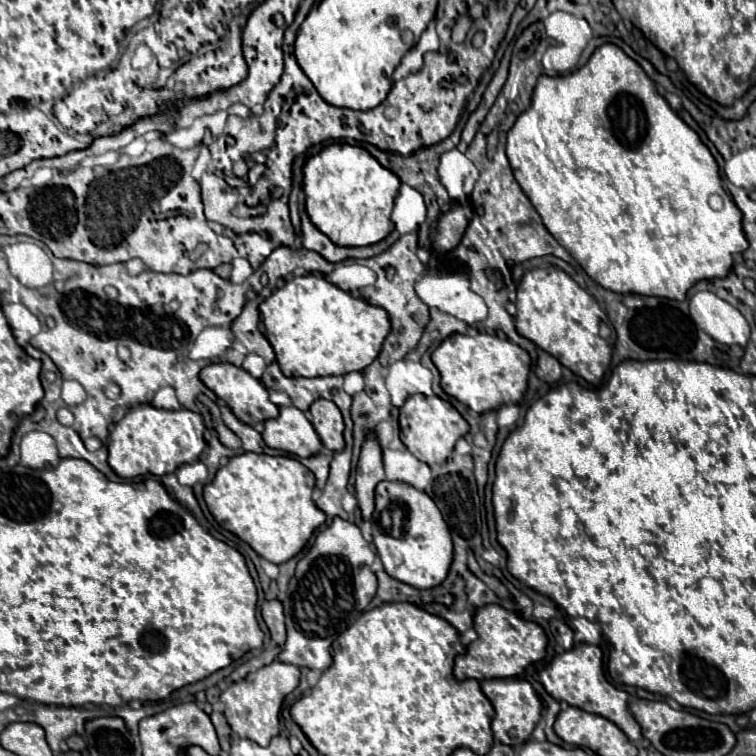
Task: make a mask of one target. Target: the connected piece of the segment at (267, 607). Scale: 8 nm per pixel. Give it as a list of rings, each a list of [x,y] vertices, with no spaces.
[[[268,600],[262,604],[262,618],[266,622],[266,626],[270,628],[272,632],[272,638],[276,642],[282,642],[284,640],[284,634],[286,634],[286,624],[284,624],[284,612],[282,612],[282,604],[280,600]]]

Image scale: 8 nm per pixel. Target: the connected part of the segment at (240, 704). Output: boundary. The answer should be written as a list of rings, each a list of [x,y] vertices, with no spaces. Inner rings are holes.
[[[274,660],[272,664],[248,674],[240,682],[228,684],[222,694],[220,702],[224,704],[224,716],[230,728],[240,736],[240,738],[250,738],[260,746],[268,746],[274,736],[280,732],[280,708],[286,698],[300,682],[300,668],[292,664],[284,664]]]

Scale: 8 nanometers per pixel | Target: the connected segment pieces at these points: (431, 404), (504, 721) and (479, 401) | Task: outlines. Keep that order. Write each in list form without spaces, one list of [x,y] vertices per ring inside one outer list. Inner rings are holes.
[[[412,396],[412,400],[404,402],[404,408],[400,408],[400,438],[406,444],[406,448],[428,466],[436,466],[448,460],[448,456],[454,450],[454,444],[458,438],[466,436],[470,430],[468,422],[460,416],[460,412],[446,400],[438,396]]]
[[[496,678],[496,680],[484,680],[482,690],[488,696],[488,700],[494,706],[494,718],[492,718],[492,732],[494,736],[512,748],[520,748],[524,740],[532,738],[532,732],[536,724],[540,722],[540,712],[542,704],[534,692],[534,688],[526,680],[518,678]]]
[[[452,334],[432,352],[432,362],[442,374],[442,390],[478,414],[498,410],[504,404],[520,402],[528,386],[528,352],[494,334]]]

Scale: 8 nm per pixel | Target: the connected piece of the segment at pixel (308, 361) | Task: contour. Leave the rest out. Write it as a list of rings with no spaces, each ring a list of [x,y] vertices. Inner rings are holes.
[[[316,273],[290,278],[260,304],[260,314],[266,326],[266,338],[276,352],[276,360],[284,376],[344,376],[354,370],[364,370],[376,360],[392,328],[388,312],[350,296]]]

